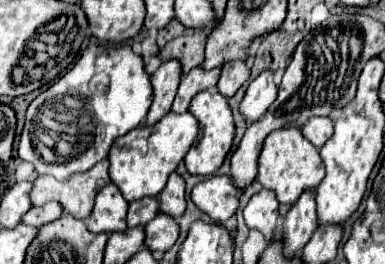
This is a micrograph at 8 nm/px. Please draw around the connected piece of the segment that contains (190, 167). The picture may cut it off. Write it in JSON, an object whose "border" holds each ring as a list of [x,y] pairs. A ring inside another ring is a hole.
{"border":[[[205,90],[199,92],[195,96],[195,100],[191,100],[191,108],[189,112],[197,118],[199,122],[199,138],[197,142],[191,146],[191,150],[185,156],[185,166],[189,174],[213,174],[225,160],[227,152],[231,150],[233,144],[233,136],[235,136],[235,124],[233,124],[233,114],[229,108],[229,102],[225,96],[221,96],[217,90]]]}

